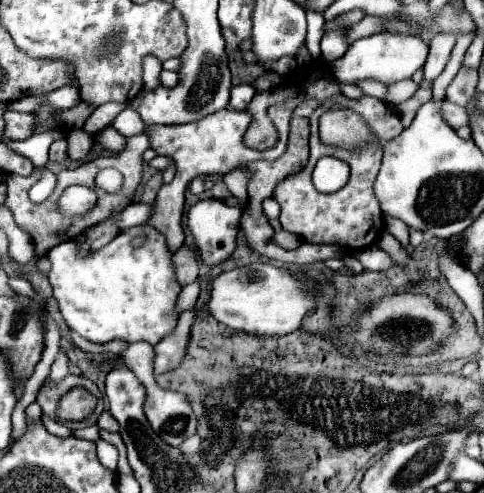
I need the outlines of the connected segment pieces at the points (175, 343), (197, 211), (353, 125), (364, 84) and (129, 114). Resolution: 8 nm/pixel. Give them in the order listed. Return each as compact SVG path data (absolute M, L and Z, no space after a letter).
M194 307L184 311L178 319L176 331L166 335L154 347L154 375L162 375L166 371L172 371L182 363L182 359L186 355L188 341L190 341L190 327L192 327L194 317L196 317Z
M204 199L204 201L198 201L190 209L188 227L190 227L192 235L194 235L196 251L202 257L204 263L214 267L214 265L226 261L232 255L232 251L236 249L236 235L239 232L240 217L242 217L240 207L230 207L220 199Z
M348 109L324 113L320 119L320 137L326 145L346 149L360 147L360 143L368 143L372 139L370 129L364 125L364 119Z
M362 79L362 81L356 81L354 85L360 87L364 95L372 95L376 99L384 99L384 95L386 95L386 85L382 85L380 81L374 81L374 79Z
M124 109L120 115L114 117L112 127L116 127L124 137L132 137L132 135L136 135L136 133L142 133L142 129L144 129L144 121L140 119L138 111Z

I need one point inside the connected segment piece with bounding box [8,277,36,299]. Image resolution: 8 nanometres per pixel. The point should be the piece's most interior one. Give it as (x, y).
(21, 286)

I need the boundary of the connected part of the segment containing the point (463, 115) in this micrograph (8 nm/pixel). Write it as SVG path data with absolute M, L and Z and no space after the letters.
M447 99L442 103L441 114L450 127L454 130L468 125L468 115L464 107L460 107Z

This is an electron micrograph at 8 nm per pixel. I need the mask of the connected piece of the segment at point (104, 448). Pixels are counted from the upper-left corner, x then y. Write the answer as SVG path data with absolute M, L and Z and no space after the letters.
M99 439L96 442L97 457L104 467L115 471L118 462L118 450L112 444Z

